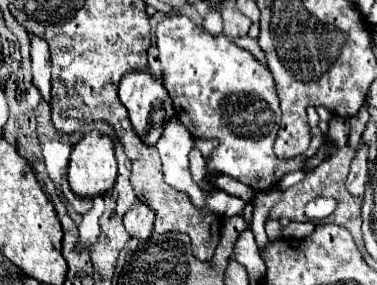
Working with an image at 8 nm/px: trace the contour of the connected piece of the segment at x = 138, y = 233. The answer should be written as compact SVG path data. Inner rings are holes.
M137 200L127 210L123 222L125 222L125 228L131 236L135 236L139 240L147 240L153 232L153 220L155 220L155 212L149 206L145 206L143 202Z

